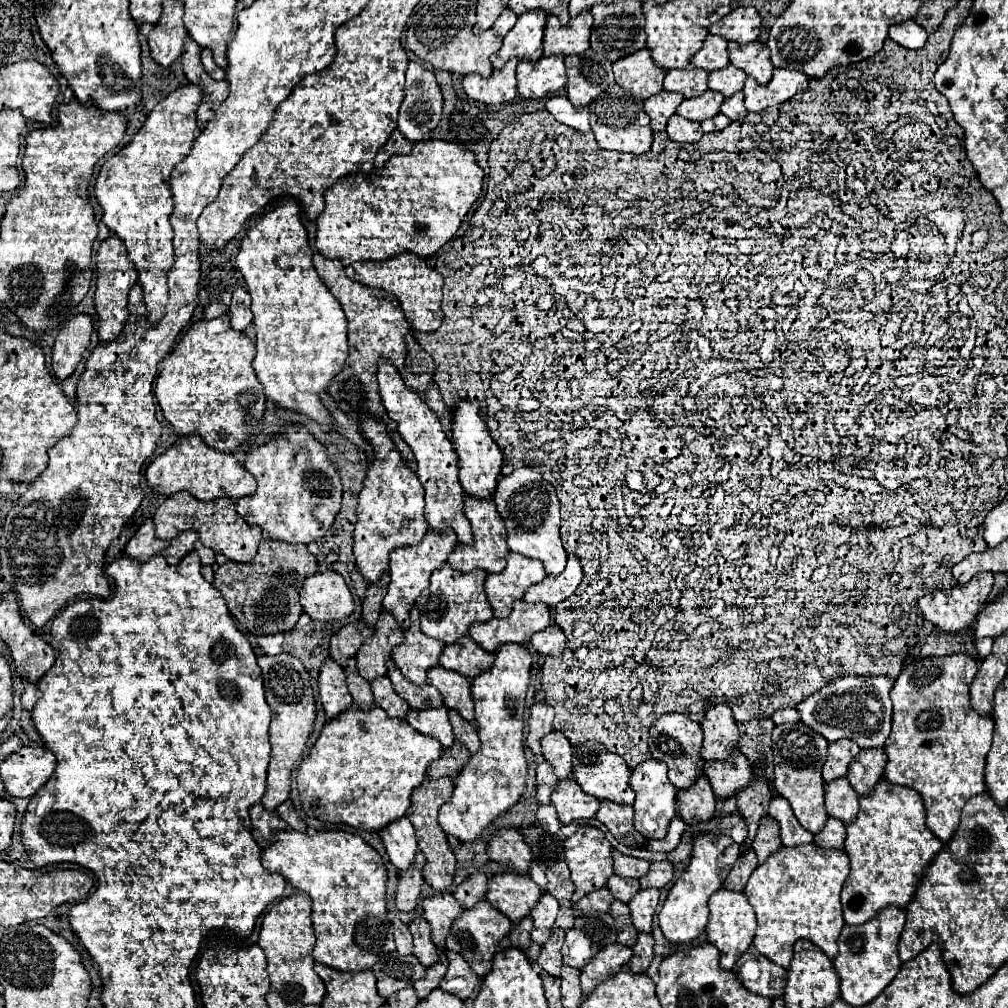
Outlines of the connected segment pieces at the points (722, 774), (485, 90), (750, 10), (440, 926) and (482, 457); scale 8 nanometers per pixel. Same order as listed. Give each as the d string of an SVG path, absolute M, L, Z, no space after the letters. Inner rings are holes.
M739 752L731 762L705 762L703 774L709 778L713 792L719 798L733 798L753 780L749 760Z
M511 58L503 70L493 70L491 78L479 78L477 74L463 78L463 90L469 98L479 98L481 104L499 106L509 104L517 96L515 66L517 58Z
M739 6L731 10L723 20L715 22L709 28L709 32L737 44L749 44L759 38L759 28L761 28L759 12L753 6Z
M443 892L423 900L423 916L431 924L431 938L437 948L445 948L445 938L451 930L451 924L461 912L463 908L451 892Z
M459 402L459 406L453 412L453 446L459 456L459 480L467 496L487 500L493 496L497 488L497 480L503 466L503 454L499 446L493 442L487 426L479 418L479 406L477 402Z

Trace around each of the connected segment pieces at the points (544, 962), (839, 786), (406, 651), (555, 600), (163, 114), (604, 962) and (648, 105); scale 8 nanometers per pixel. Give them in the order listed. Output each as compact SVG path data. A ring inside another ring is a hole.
M553 928L551 932L551 938L543 944L541 948L541 954L537 958L537 962L543 966L543 970L555 978L561 976L561 946L563 946L563 938L565 938L565 932L559 930L559 928Z
M847 778L829 782L825 786L825 808L831 818L841 820L843 824L855 822L859 812L859 796L853 792Z
M411 610L411 626L405 630L405 642L393 650L393 662L401 674L417 686L427 684L427 670L439 664L445 644L427 638L419 628L419 610Z
M571 554L567 560L567 568L559 576L547 576L543 582L531 586L523 596L523 600L529 604L543 602L547 606L557 606L577 590L581 578L583 568L579 564L579 558Z
M187 84L187 86L181 86L179 90L173 90L163 102L159 102L151 110L151 114L147 116L139 132L133 136L133 140L115 156L105 160L95 182L95 198L99 206L103 208L103 224L115 236L119 236L127 248L127 258L139 274L137 284L143 290L143 304L147 306L147 322L151 326L157 326L161 322L159 318L165 316L167 274L173 266L173 244L171 244L173 234L171 234L171 224L169 224L173 202L171 202L171 190L169 190L169 174L187 156L187 150L191 150L191 144L195 140L195 130L197 130L195 110L199 102L201 102L201 90L195 84Z
M611 944L599 950L599 954L595 954L595 958L591 958L591 962L587 962L587 966L581 970L583 996L587 998L601 982L615 976L619 968L629 962L631 956L633 956L631 948L623 944Z
M661 92L645 100L645 112L651 118L651 130L665 130L667 120L675 114L675 108L681 104L683 94L679 92Z

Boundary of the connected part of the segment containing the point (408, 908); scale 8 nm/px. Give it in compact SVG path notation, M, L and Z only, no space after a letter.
M419 852L415 856L413 868L399 874L399 886L397 886L395 902L397 902L397 908L401 912L415 912L417 902L421 898L421 886L425 884L423 868L425 868L425 856Z

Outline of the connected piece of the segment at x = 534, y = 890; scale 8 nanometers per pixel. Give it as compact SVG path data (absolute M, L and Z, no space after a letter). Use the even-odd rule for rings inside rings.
M503 872L489 878L487 900L499 908L513 924L519 924L539 902L541 890L529 876Z

